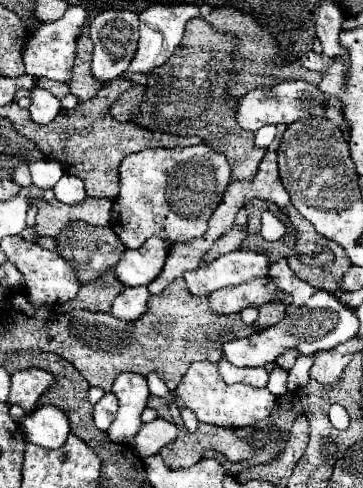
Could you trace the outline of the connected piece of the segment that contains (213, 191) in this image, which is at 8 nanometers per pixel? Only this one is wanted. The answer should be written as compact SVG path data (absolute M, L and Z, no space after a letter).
M207 144L149 148L127 156L119 168L119 196L113 200L111 226L127 248L139 248L147 238L193 240L205 234L207 220L223 198L231 166Z

